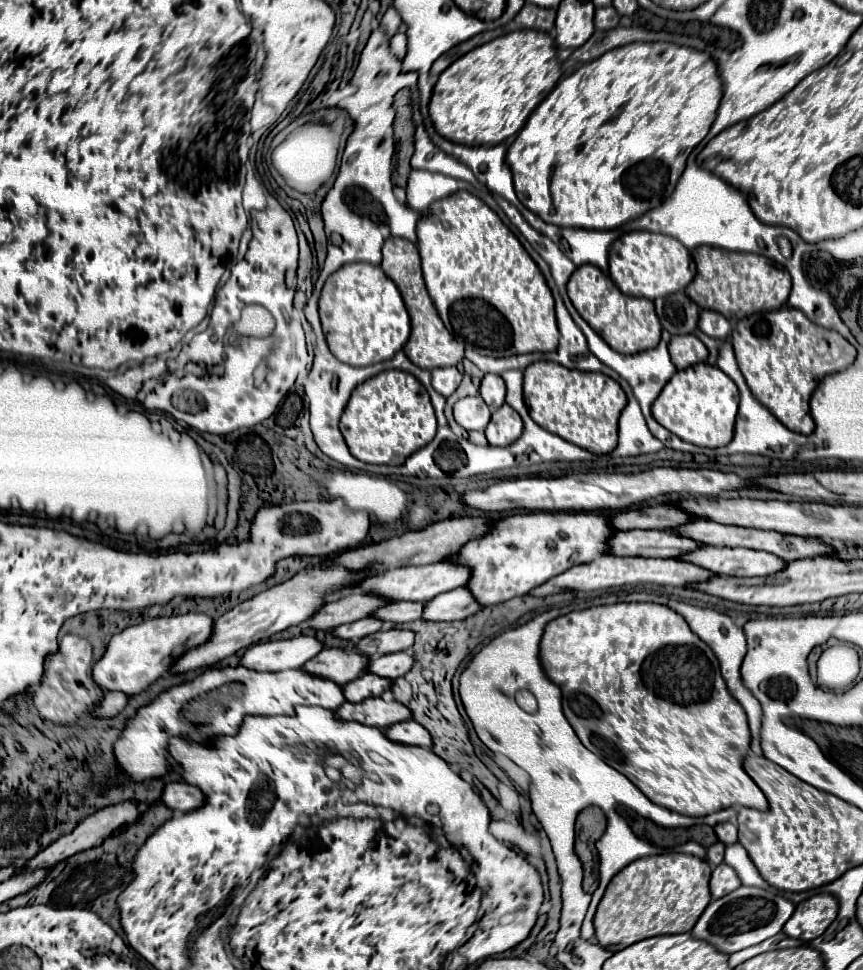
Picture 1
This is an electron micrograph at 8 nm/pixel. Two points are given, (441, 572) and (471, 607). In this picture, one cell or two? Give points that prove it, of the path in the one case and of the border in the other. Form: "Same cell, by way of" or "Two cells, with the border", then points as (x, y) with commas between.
Two cells, with the border (425, 603), (434, 599), (437, 595), (442, 595), (457, 587), (467, 586)

